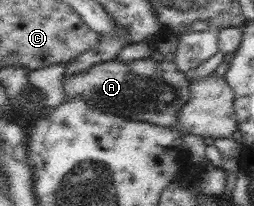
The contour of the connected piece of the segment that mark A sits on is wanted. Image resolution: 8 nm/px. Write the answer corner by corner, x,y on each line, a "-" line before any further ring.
150,58
133,62
104,61
94,64
90,70
74,72
64,78
64,83
64,103
84,97
91,107
103,110
107,116
143,120
168,128
182,126
181,114
192,99
192,78
169,58
164,61

